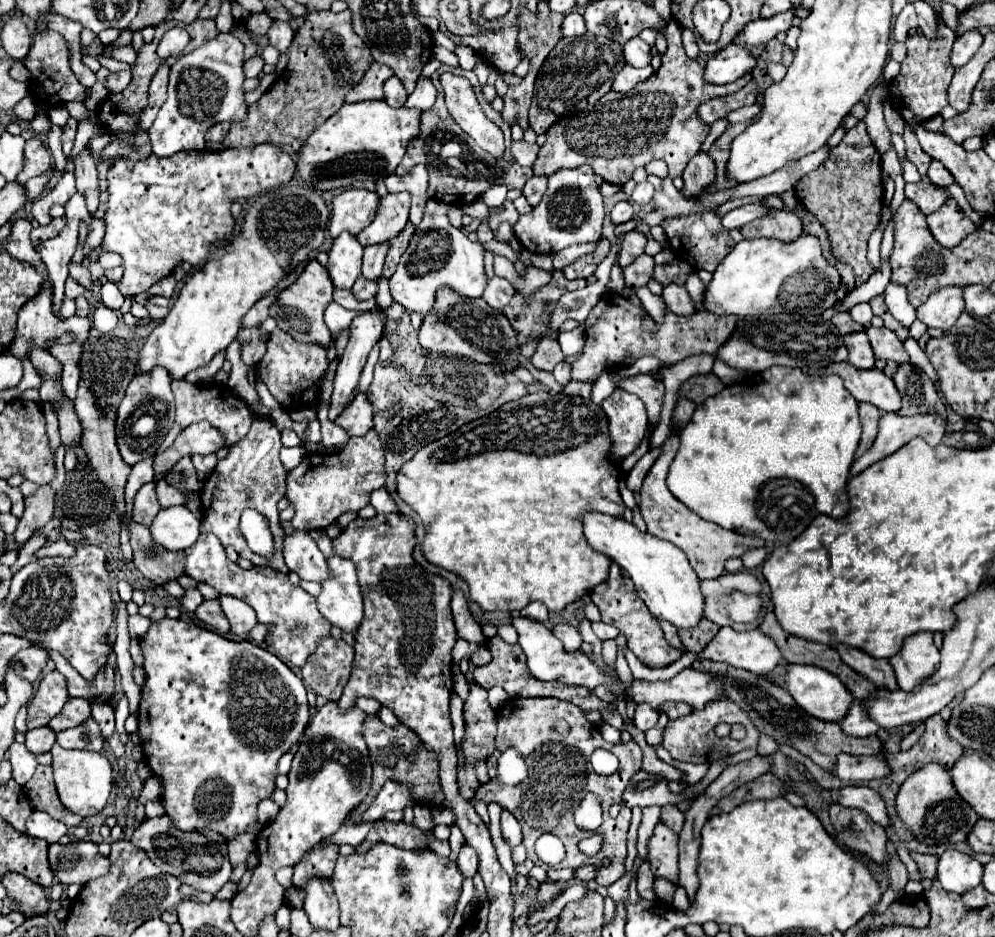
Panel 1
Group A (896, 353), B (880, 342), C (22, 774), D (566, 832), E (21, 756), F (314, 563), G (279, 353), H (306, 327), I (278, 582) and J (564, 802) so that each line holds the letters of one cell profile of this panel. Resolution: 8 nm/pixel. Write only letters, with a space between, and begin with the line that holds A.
A B
C E
D J
F
G
H
I

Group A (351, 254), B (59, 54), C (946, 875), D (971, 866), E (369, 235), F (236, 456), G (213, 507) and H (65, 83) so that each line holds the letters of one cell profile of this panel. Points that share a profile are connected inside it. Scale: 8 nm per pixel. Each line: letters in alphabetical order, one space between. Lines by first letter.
A
B H
C D
E
F G

